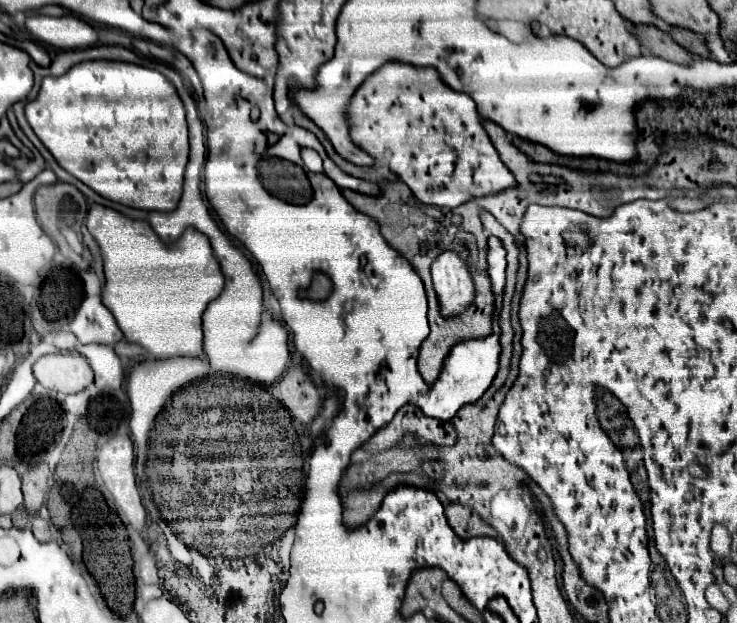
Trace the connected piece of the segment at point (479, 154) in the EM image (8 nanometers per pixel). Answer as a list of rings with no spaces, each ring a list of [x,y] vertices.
[[[386,63],[358,87],[350,103],[350,113],[350,133],[356,145],[360,145],[378,161],[390,153],[390,171],[396,173],[424,205],[454,209],[474,197],[494,195],[504,187],[516,185],[514,175],[504,167],[498,151],[482,127],[476,103],[466,93],[458,93],[446,87],[434,69],[416,69],[406,63]]]

